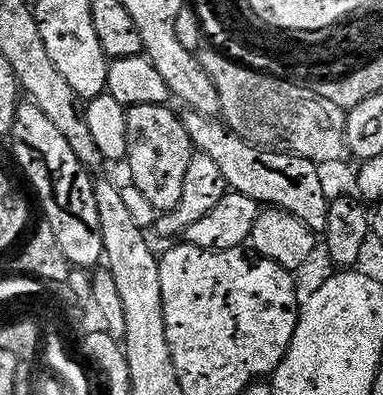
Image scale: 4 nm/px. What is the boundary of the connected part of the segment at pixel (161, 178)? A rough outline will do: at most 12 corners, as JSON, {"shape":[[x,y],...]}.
{"shape":[[169,105],[126,110],[131,183],[158,213],[183,197],[195,154]]}

